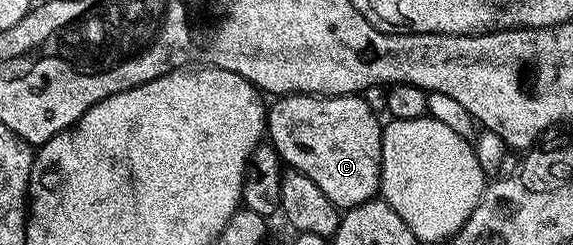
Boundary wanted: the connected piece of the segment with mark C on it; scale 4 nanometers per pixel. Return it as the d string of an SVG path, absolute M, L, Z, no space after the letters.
M282 95L273 103L276 104L267 108L266 135L291 170L310 177L329 201L341 209L377 198L382 123L360 95Z

